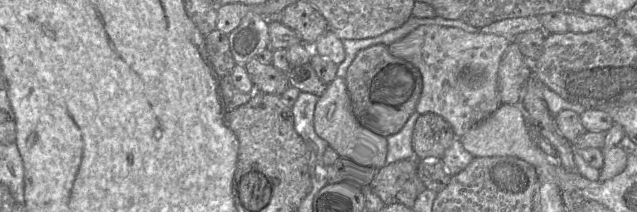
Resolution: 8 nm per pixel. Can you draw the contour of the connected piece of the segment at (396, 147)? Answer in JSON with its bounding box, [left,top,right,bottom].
[383,111,423,163]

